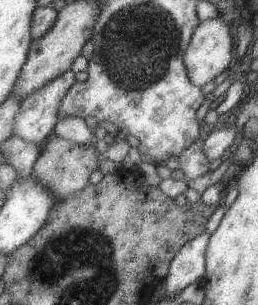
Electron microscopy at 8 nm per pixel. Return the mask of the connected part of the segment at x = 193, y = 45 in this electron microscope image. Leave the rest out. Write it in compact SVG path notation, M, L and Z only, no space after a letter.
M222 17L208 18L193 29L182 58L187 78L201 88L220 72L226 71L232 59L232 37Z

